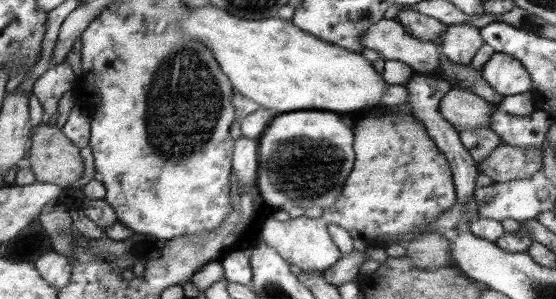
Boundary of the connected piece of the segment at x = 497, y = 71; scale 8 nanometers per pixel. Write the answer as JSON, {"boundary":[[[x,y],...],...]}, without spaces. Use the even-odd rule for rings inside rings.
{"boundary":[[[493,53],[480,72],[482,78],[500,95],[516,95],[528,92],[532,81],[527,69],[514,57],[504,53]]]}

